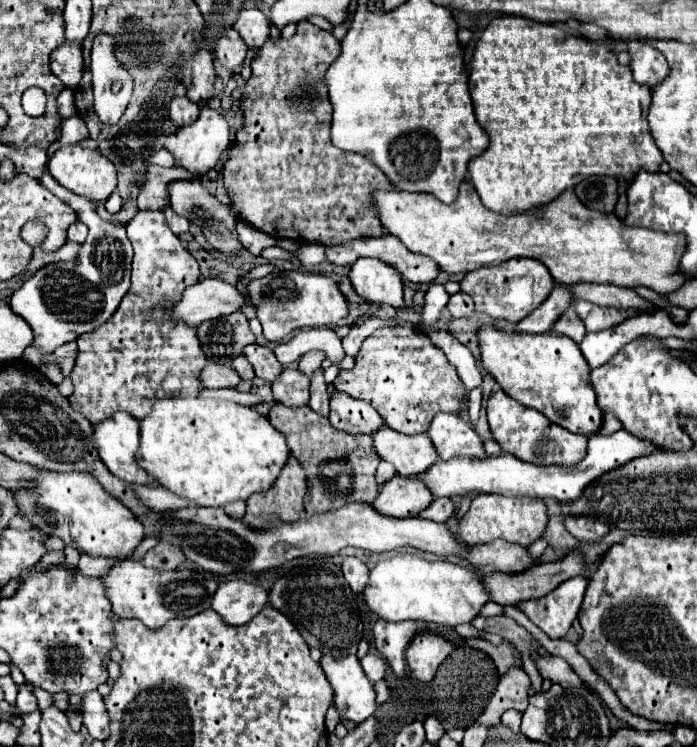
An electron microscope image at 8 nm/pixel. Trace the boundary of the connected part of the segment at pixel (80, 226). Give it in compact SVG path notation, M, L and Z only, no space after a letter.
M73 223L73 225L67 229L67 237L69 237L69 241L73 241L73 243L83 243L85 237L87 237L87 225L85 225L85 223Z

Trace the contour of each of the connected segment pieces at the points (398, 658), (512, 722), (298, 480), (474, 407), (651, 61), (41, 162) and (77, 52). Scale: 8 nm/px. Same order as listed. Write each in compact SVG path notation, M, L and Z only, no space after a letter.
M379 619L373 627L375 645L381 653L381 657L389 663L393 673L397 677L407 677L407 665L405 665L405 649L415 637L415 633L425 631L427 623L423 621L399 621L389 623Z
M509 709L509 711L505 711L503 715L501 715L501 723L505 725L505 727L509 727L511 731L519 731L519 725L521 725L521 713L519 711L515 711L515 709Z
M295 457L283 467L279 481L267 493L255 493L247 499L247 513L243 523L251 529L267 529L271 519L283 523L295 523L303 513L303 497L307 491L307 479L303 467L295 463Z
M475 387L469 395L469 417L471 423L475 425L479 419L479 411L481 411L481 399L483 399L483 387Z
M641 39L631 41L629 53L631 53L631 71L637 83L647 85L649 89L655 89L669 75L669 65L663 53L659 53L645 41Z
M29 147L29 149L19 151L19 161L15 161L15 167L19 173L25 173L39 181L43 175L45 163L47 163L47 151L39 147Z
M63 43L51 53L51 71L65 83L65 87L75 89L83 77L83 55L81 43Z

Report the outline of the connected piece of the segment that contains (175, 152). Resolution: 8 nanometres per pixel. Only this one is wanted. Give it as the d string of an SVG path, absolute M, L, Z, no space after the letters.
M205 105L201 107L199 119L191 125L177 129L175 135L165 139L163 147L175 157L175 167L183 167L185 171L189 171L191 179L197 179L197 177L205 177L217 165L221 153L229 147L229 143L231 143L231 137L229 137L229 125L225 117L219 111Z

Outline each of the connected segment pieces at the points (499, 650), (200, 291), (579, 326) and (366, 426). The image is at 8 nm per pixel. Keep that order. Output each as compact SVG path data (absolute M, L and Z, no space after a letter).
M465 639L465 645L487 653L487 655L493 659L495 667L497 667L499 677L507 675L507 671L509 671L511 667L523 667L523 663L515 659L515 649L513 649L511 645L507 645L507 643L493 645L493 643L485 641L485 639Z
M201 279L201 283L191 285L179 305L171 307L173 319L183 319L187 325L199 327L203 321L219 319L239 311L247 303L247 295L235 285L221 279Z
M569 307L569 309L559 317L559 321L553 325L553 333L555 333L555 335L567 335L567 337L571 337L571 339L577 341L577 343L587 335L581 317L575 313L575 307Z
M339 391L333 393L329 421L331 425L335 425L335 429L341 429L351 435L375 433L385 425L379 413L371 405L367 405L367 401L347 397Z

